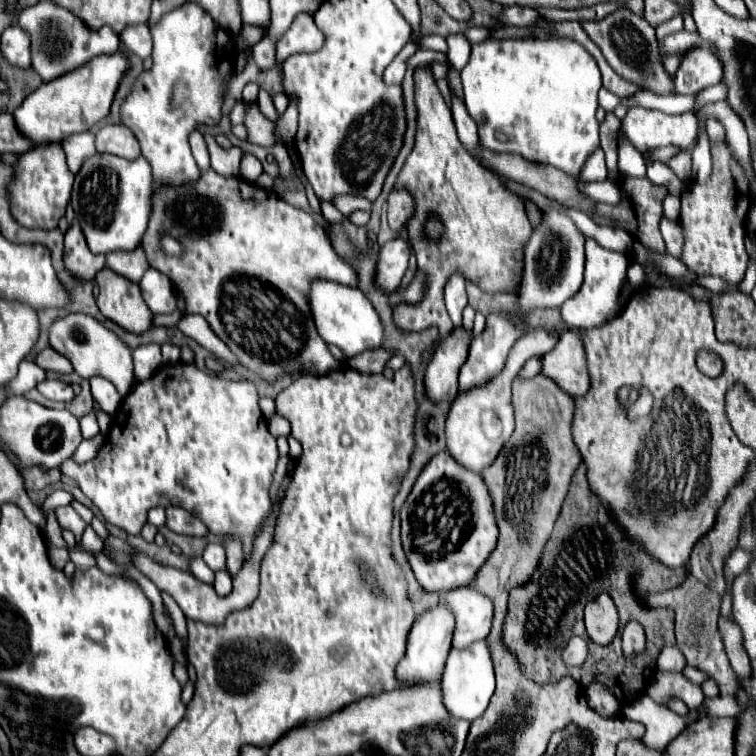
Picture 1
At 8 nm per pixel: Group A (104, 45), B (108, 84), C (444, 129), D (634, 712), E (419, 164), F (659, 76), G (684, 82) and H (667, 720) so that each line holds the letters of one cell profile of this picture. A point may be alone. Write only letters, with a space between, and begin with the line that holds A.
A
B
C E
D H
F
G

